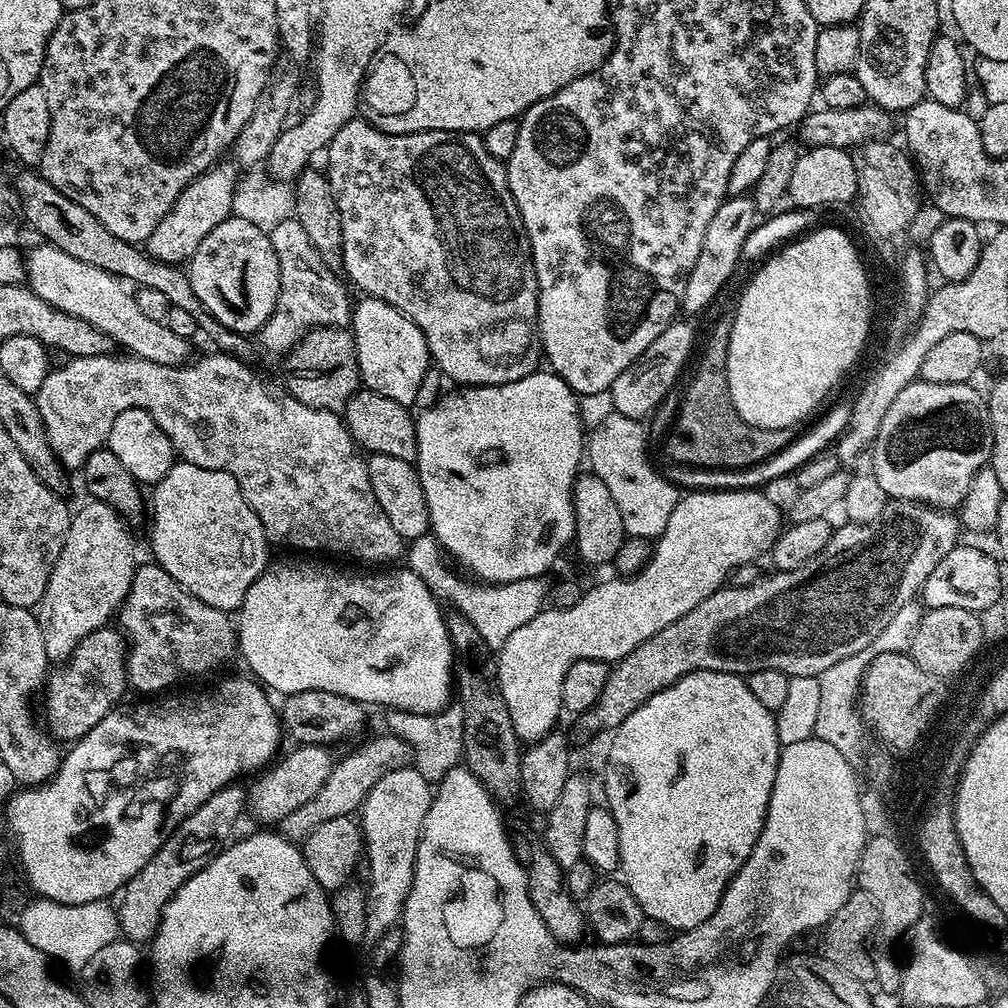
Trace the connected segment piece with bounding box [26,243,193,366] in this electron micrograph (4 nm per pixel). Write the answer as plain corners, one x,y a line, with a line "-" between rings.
41,243
39,247
33,247
26,256
26,284
34,294
38,294
38,298
102,330
102,334
106,334
113,345
120,347
121,344
125,353
139,356
141,360
158,362
162,366
189,363
193,355
190,341
178,338
178,334
174,334
174,330
170,330
165,321
146,318
146,314
138,310
135,295
129,292
128,296
129,285
120,277
112,276
106,270
98,270
98,266
86,266
53,244

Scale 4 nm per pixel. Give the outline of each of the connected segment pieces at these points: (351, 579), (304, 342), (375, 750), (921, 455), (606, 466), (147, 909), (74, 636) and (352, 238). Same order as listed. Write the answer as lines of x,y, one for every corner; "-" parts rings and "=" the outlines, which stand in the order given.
296,558
300,560
280,560
269,563
264,572
246,590
246,598
240,603
238,609
238,652
244,655
248,663
247,671
259,683
267,686
273,693
305,692
306,690
322,690
330,694
345,696
351,700
357,700
359,704
371,706
381,704
384,710
396,709
398,711
412,712
414,715
431,716
440,714
454,696
454,653
450,634
446,630
444,621
445,613
440,612
441,601
433,596
432,591
426,586
418,574
414,574
411,568
401,566
397,572
392,570
376,570
373,576
359,576
356,572
347,572
344,568
335,568
332,564
323,564
320,558
=
314,328
300,339
283,360
287,395
314,410
343,413
353,394
362,387
356,343
348,328
=
393,734
385,735
374,737
365,748
358,749
357,752
346,757
341,764
339,761
333,767
330,778
326,780
322,790
318,790
318,794
310,798
306,806
298,806
298,810
286,814
286,818
278,825
279,831
289,840
300,842
307,837
309,832
322,826
322,822
330,822
332,818
342,818
359,813
374,782
378,782
378,778
382,778
388,772
405,767
413,759
412,749
408,744
=
917,378
913,384
906,386
906,390
902,390
902,394
898,394
898,398
894,398
890,410
886,410
886,418
882,418
882,426
876,435
876,443
870,449
870,457
872,456
870,471
874,478
878,478
878,486
882,486
882,490
886,490
889,498
892,500
909,500
915,504
927,504
933,510
959,509
974,482
974,478
991,461
992,447
994,446
994,434
990,430
990,414
988,413
985,393
972,387
971,383
939,384
938,382
926,382
=
613,411
596,428
596,457
592,464
594,474
606,482
610,498
614,500
629,537
659,538
674,514
674,506
680,501
681,493
668,480
656,473
648,461
648,432
641,421
626,418
621,412
=
239,783
227,784
222,790
218,790
194,814
190,814
174,831
168,835
167,842
162,845
142,866
138,874
124,885
122,895
118,903
118,928
123,939
133,942
151,941
160,929
160,919
164,916
164,907
174,898
174,894
181,886
198,870
202,870
217,852
221,851
233,839
232,831
236,823
246,812
246,792
240,789
=
89,499
87,503
72,512
62,554
54,562
50,582
35,609
38,626
42,626
42,642
52,662
67,661
84,638
105,627
111,621
108,619
119,613
138,567
136,548
124,525
127,524
125,517
101,500
=
364,118
348,120
346,126
342,126
338,134
334,134
326,149
326,175
330,182
330,190
334,190
334,202
338,202
338,214
342,214
342,272
349,281
352,279
364,291
361,293
365,297
386,302
402,314
406,314
406,318
410,318
410,322
414,322
414,326
422,330
428,343
431,363
435,367
437,364
450,379
457,380
457,385
479,386
518,382
518,378
526,378
542,364
542,345
536,327
540,287
532,261
530,242
514,198
505,195
508,191
505,165
489,154
483,139
473,139
476,141
473,142
472,148
467,148
460,140
463,139
457,138
451,132
407,132
405,136
399,136
376,128

